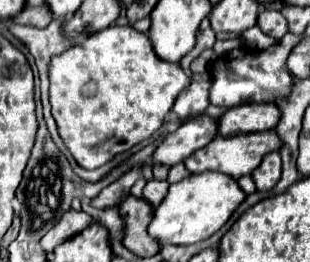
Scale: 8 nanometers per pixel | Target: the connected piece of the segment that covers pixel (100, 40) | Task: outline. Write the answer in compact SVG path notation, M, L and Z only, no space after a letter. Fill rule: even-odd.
M110 25L108 29L104 29L104 31L100 31L100 33L94 33L94 35L90 35L86 41L74 45L74 47L70 47L70 49L66 49L64 53L60 53L60 55L56 55L56 57L52 57L52 61L50 61L50 73L48 73L48 75L50 75L52 115L54 115L56 123L58 123L60 137L64 139L66 147L70 149L70 153L74 155L74 159L78 161L78 165L82 165L84 169L96 169L96 167L108 163L114 155L124 153L124 151L128 151L132 145L148 139L154 131L160 129L160 125L164 123L164 117L170 113L176 97L190 85L190 75L184 73L182 65L180 65L180 63L174 65L174 63L170 63L170 61L162 61L162 59L154 53L154 47L152 47L152 41L150 41L148 31L138 31L138 29L134 29L132 25L124 25L124 27L120 27L120 25Z

